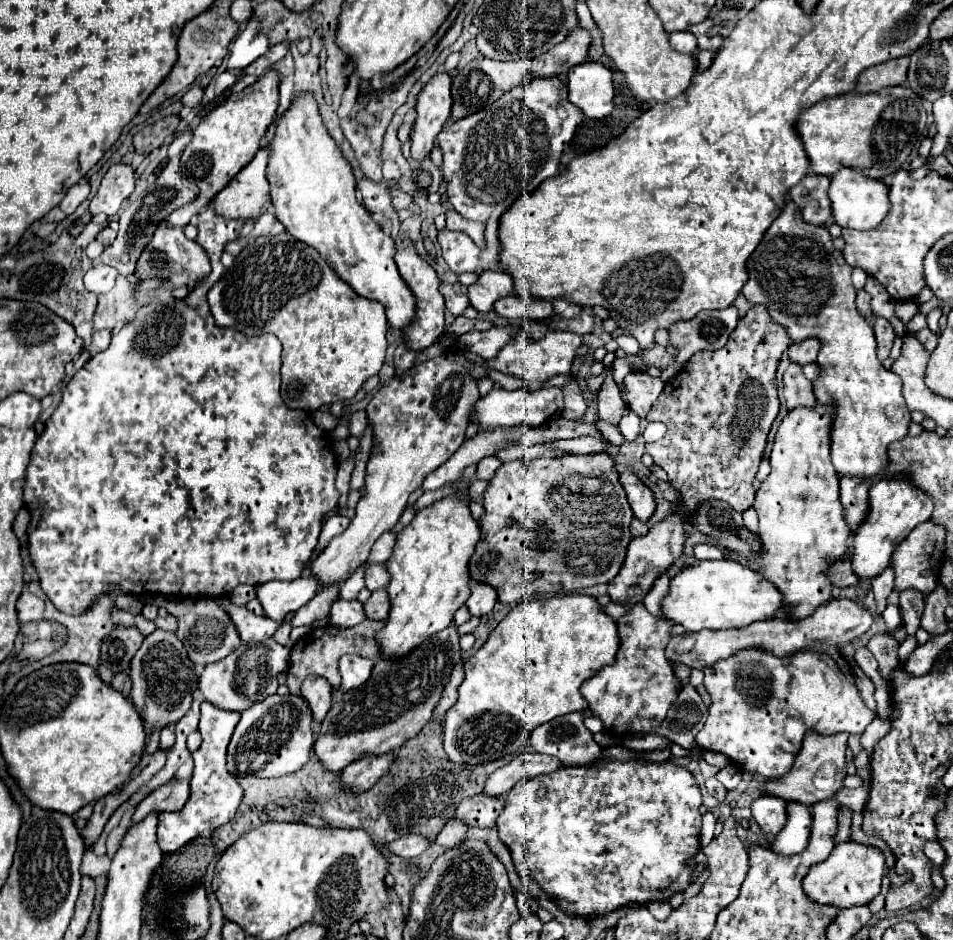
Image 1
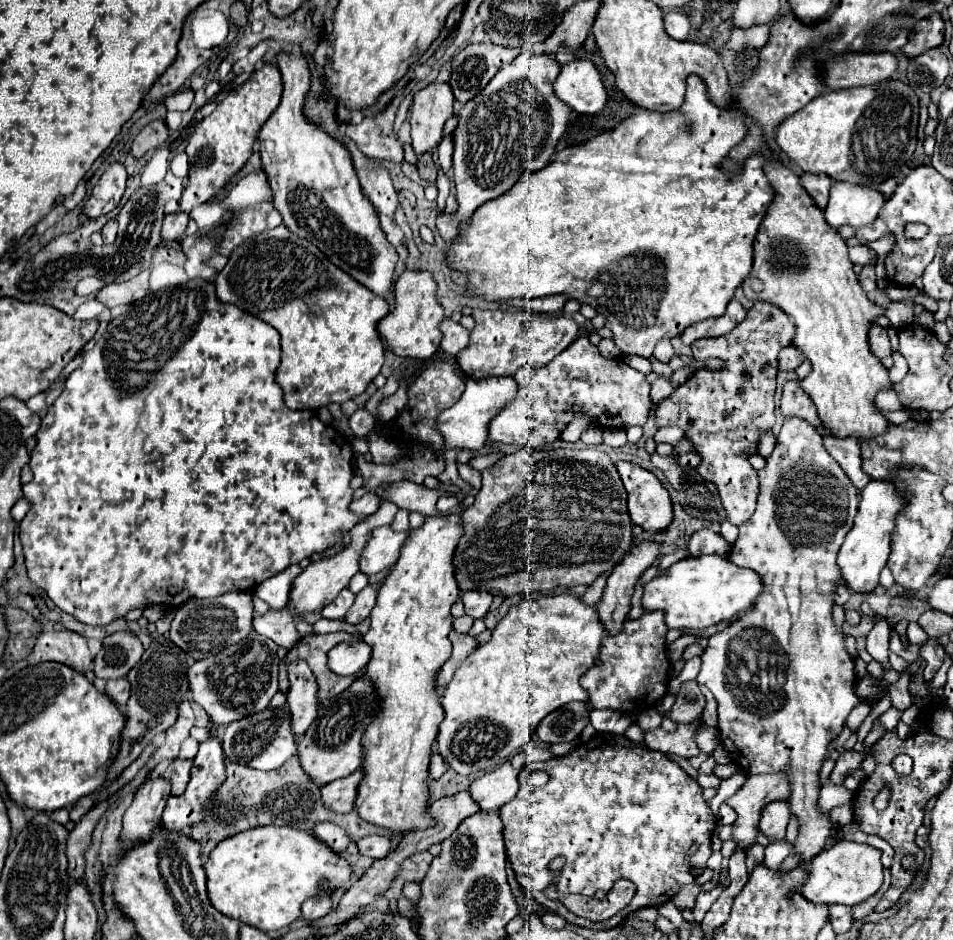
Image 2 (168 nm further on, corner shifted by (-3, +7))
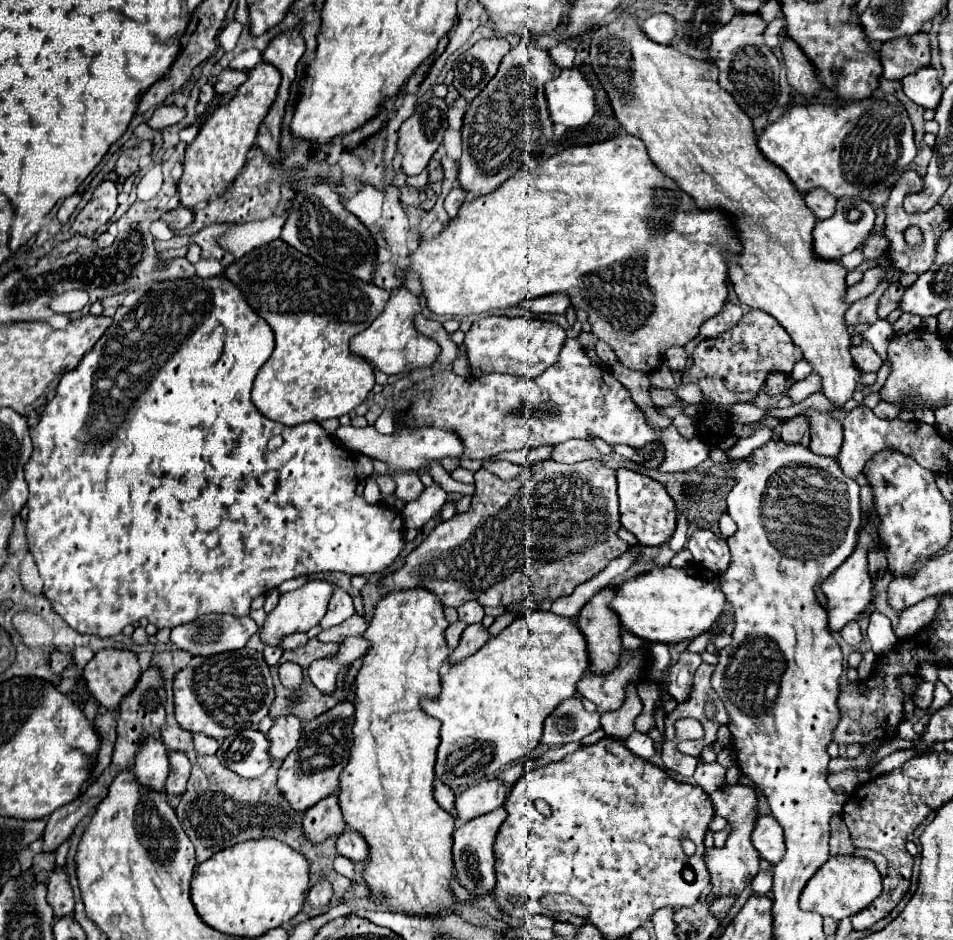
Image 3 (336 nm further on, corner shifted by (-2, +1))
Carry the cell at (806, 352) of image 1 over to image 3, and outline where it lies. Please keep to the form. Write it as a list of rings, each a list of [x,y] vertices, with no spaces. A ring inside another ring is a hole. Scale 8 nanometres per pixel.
[[[770,373],[768,379],[766,379],[766,389],[764,389],[766,395],[774,397],[774,395],[784,393],[784,389],[786,389],[786,377],[784,377],[784,373]]]

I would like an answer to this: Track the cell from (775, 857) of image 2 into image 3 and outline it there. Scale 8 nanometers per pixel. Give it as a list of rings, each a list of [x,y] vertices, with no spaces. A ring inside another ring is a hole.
[[[760,871],[752,881],[754,895],[766,895],[772,889],[772,871]]]

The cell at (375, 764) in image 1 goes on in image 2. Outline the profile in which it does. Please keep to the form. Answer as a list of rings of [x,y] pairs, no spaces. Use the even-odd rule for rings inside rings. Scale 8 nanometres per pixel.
[[[357,769],[355,773],[335,779],[329,785],[321,787],[321,795],[325,799],[325,805],[337,813],[349,813],[355,807],[359,783],[363,781],[363,769]]]

